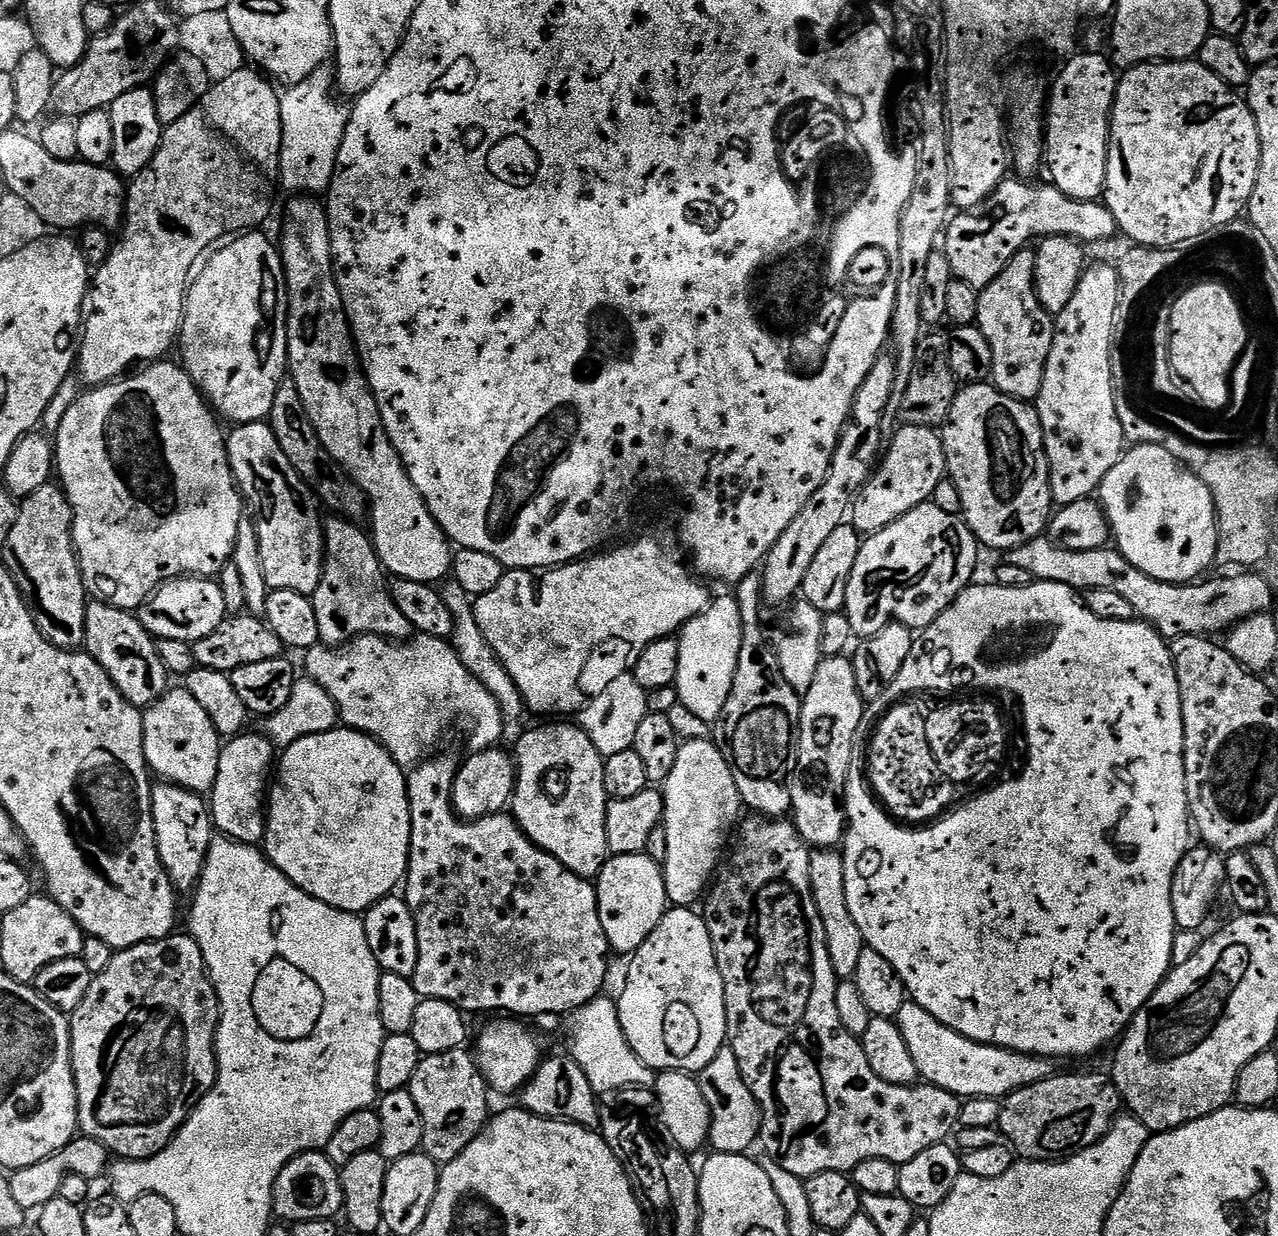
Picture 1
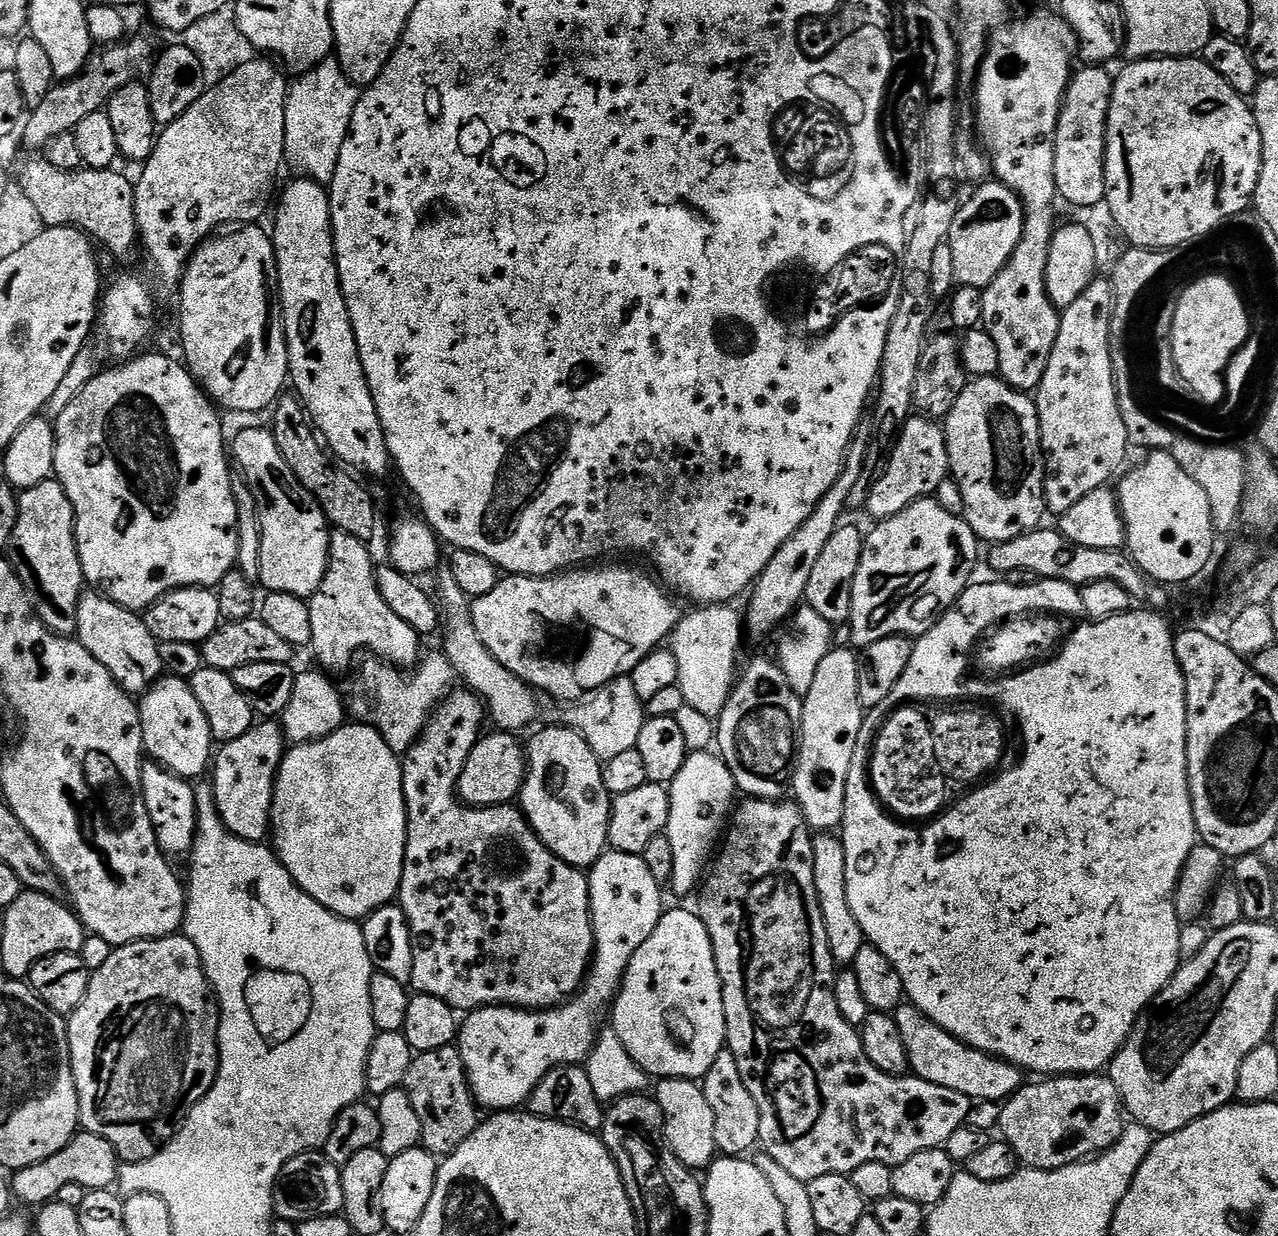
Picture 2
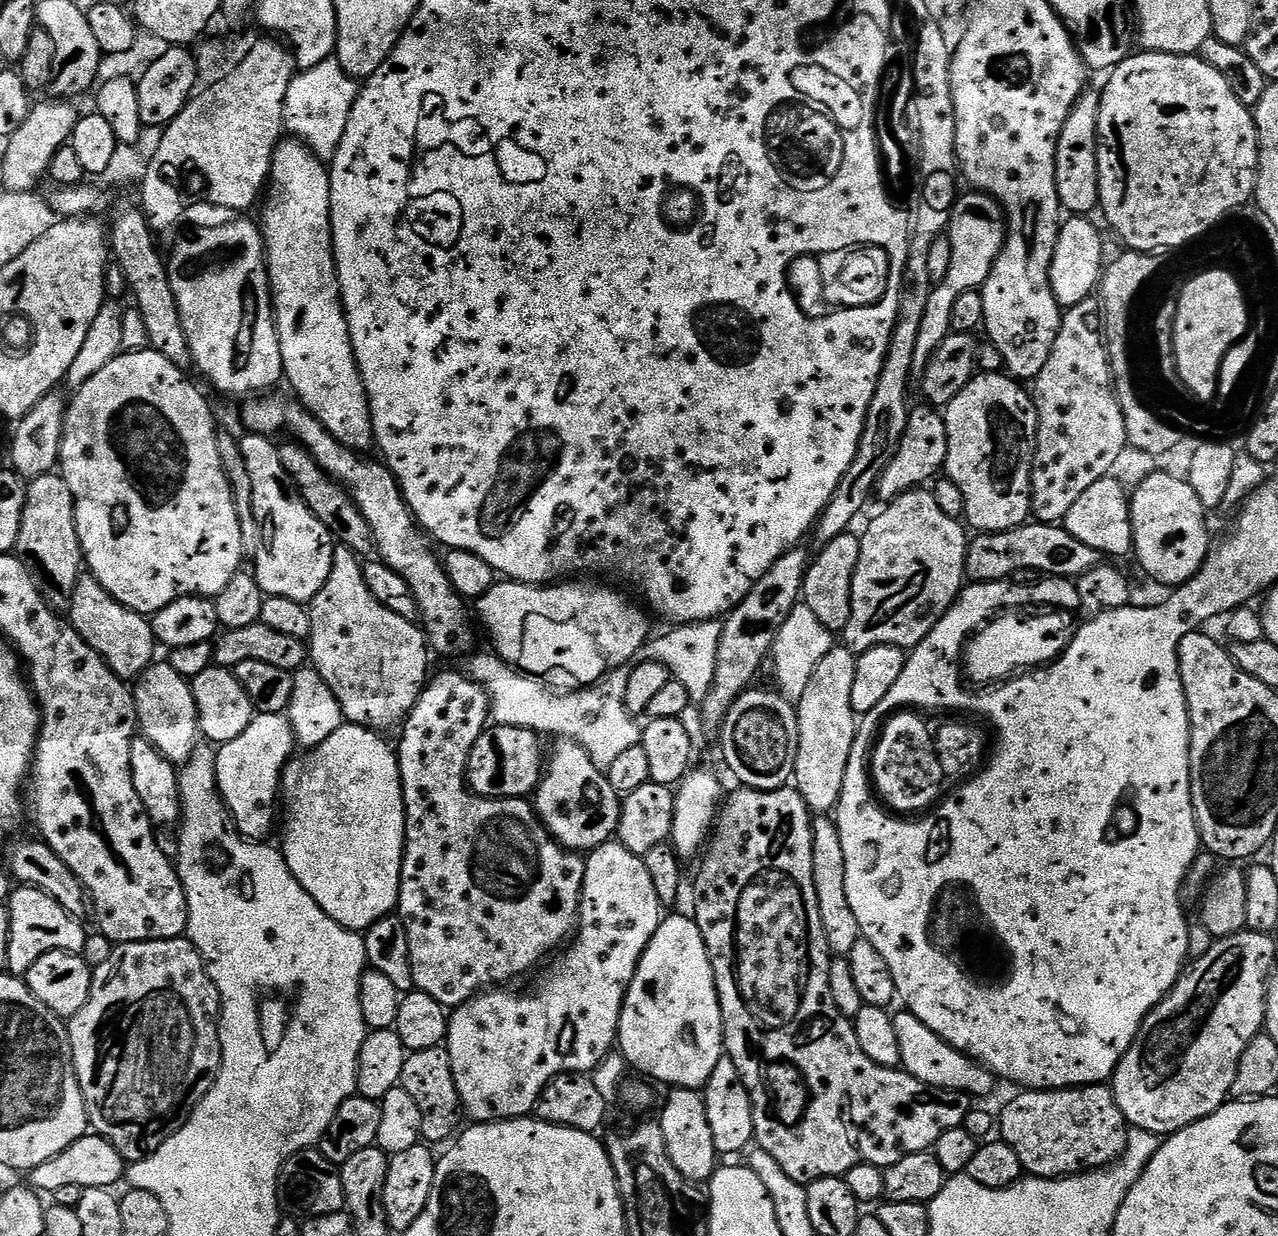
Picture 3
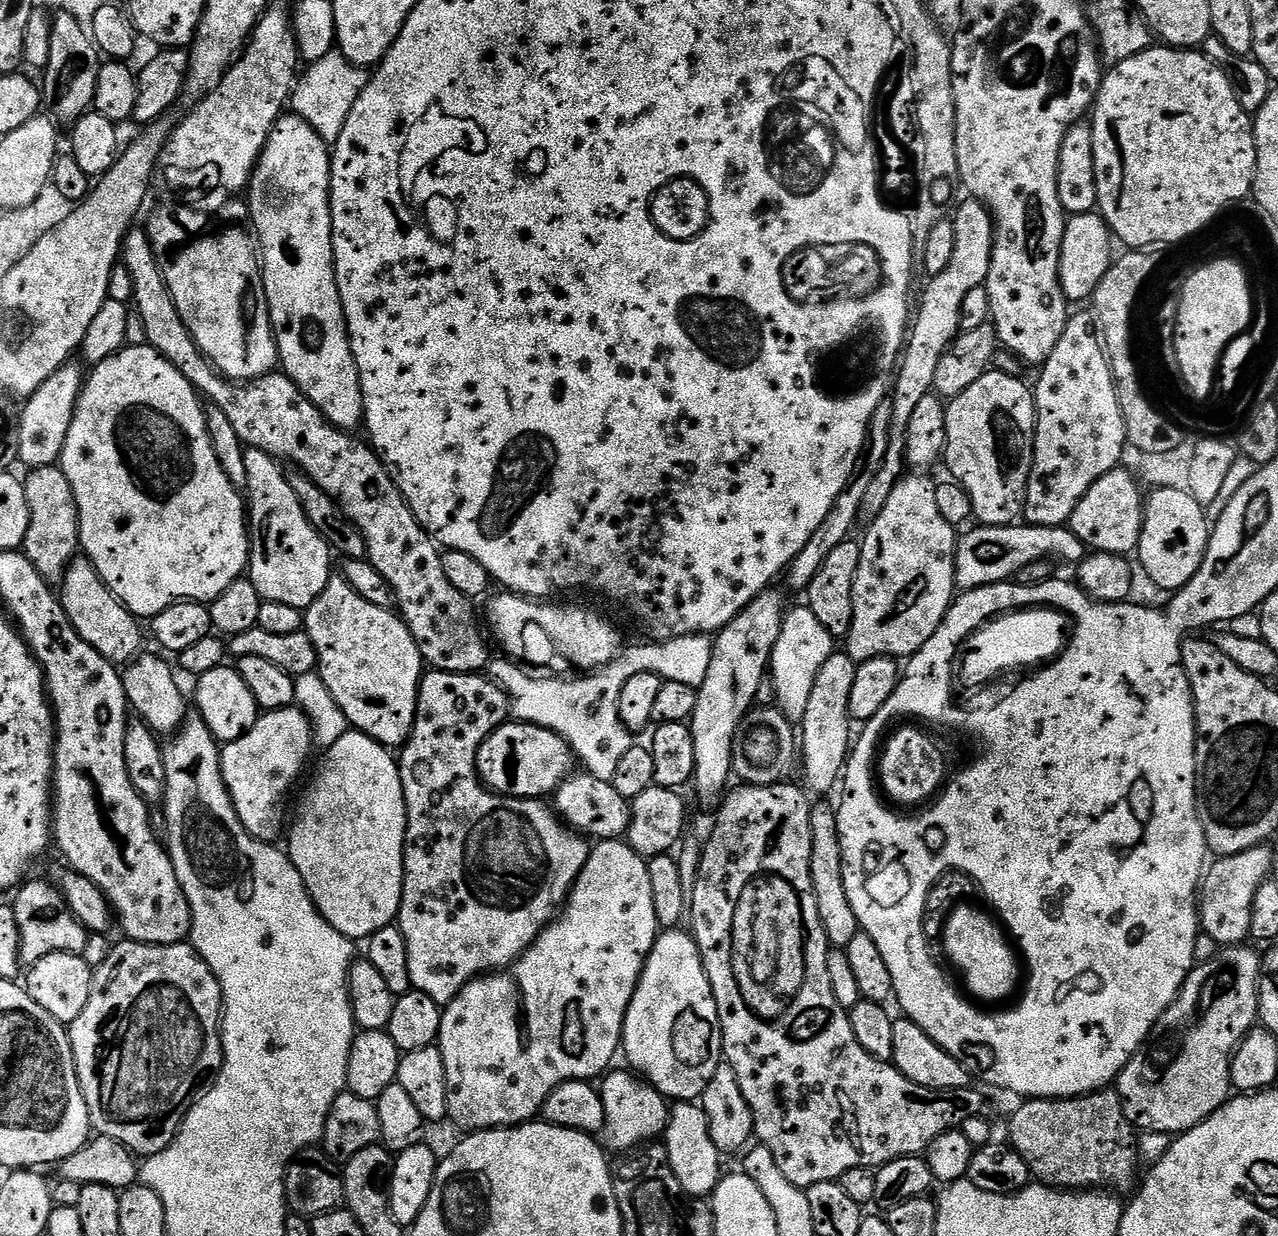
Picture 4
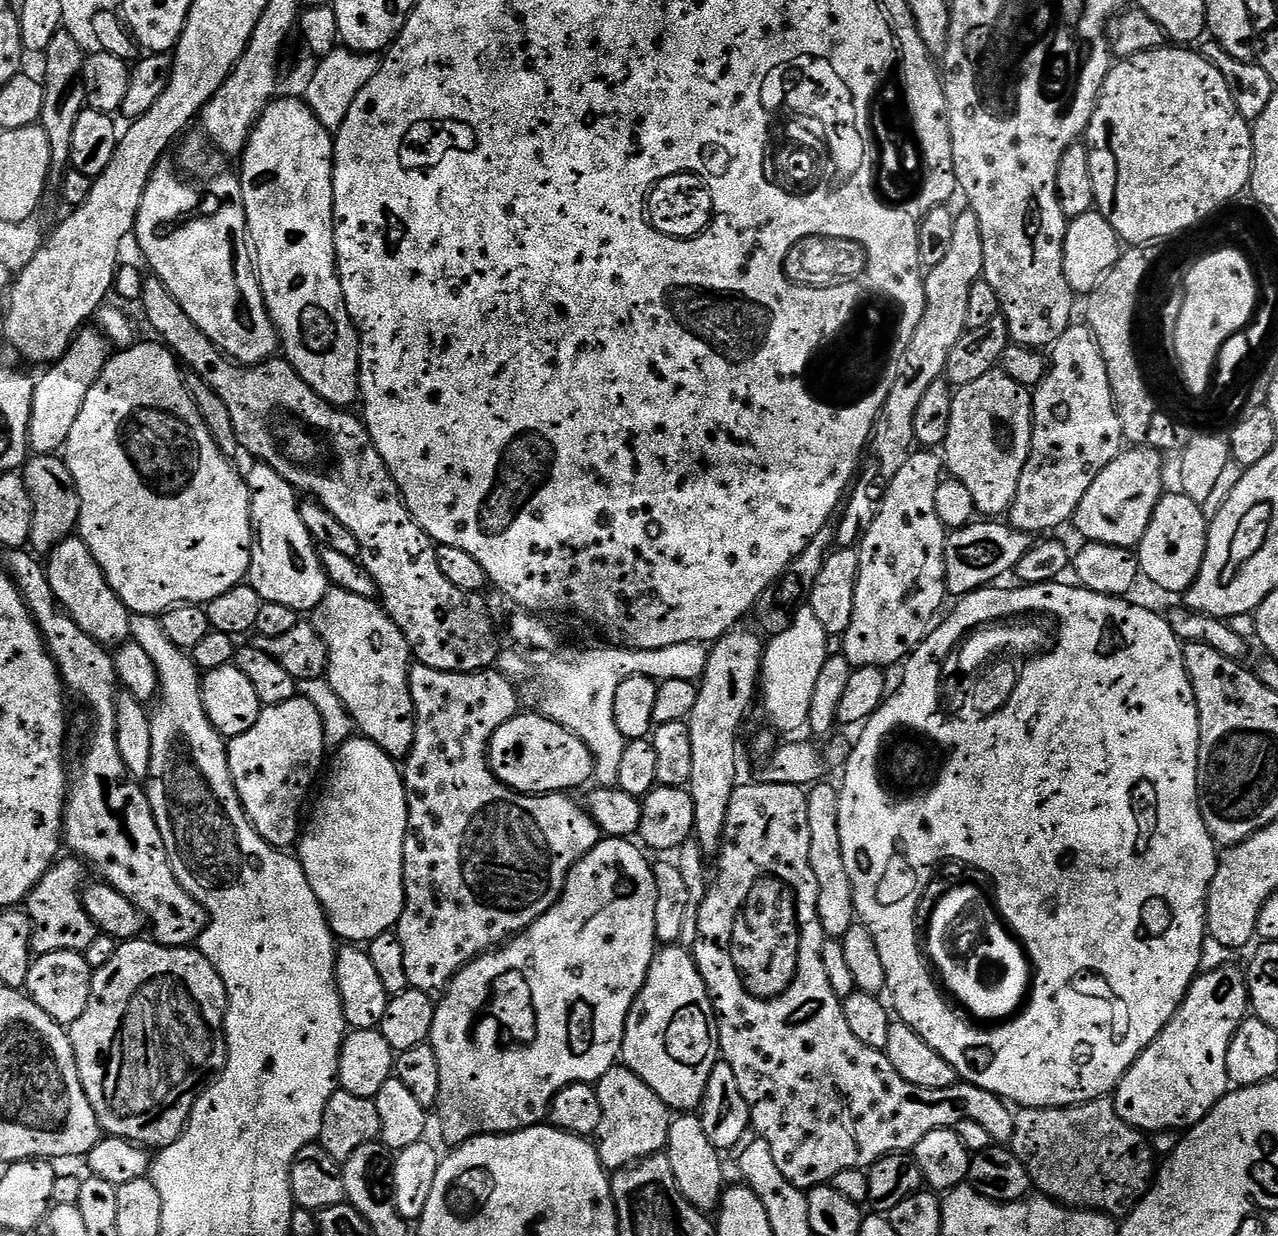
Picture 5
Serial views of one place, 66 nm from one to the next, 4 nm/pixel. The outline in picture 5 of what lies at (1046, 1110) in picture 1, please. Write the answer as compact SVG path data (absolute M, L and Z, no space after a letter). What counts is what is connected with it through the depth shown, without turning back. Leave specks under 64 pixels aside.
M1101 1098L1069 1108L1020 1108L1016 1112L1010 1147L1018 1162L1026 1166L1026 1174L1030 1174L1033 1189L1039 1195L1070 1208L1123 1218L1134 1211L1136 1203L1147 1194L1154 1179L1154 1148L1144 1140L1147 1140L1145 1133L1118 1118L1111 1099Z

